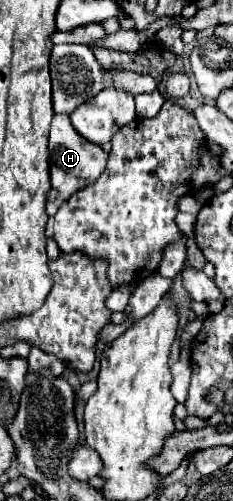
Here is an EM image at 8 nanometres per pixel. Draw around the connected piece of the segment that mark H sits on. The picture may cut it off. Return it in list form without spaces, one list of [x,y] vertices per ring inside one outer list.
[[[56,113],[52,117],[52,125],[50,125],[50,145],[48,145],[48,151],[50,151],[50,183],[52,183],[52,189],[48,193],[48,201],[46,201],[46,213],[52,217],[58,207],[72,195],[76,193],[78,189],[90,185],[96,181],[98,173],[102,173],[104,165],[106,165],[106,153],[86,141],[70,123],[70,117],[66,113]]]

